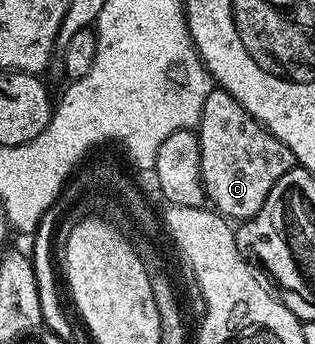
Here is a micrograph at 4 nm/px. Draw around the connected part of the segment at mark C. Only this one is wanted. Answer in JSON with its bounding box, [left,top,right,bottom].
[196,88,290,220]

